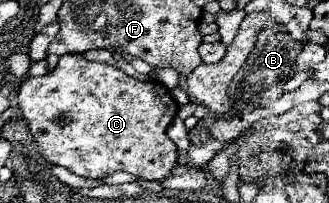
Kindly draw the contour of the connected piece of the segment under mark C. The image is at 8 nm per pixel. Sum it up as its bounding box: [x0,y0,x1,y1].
[16,55,178,181]

